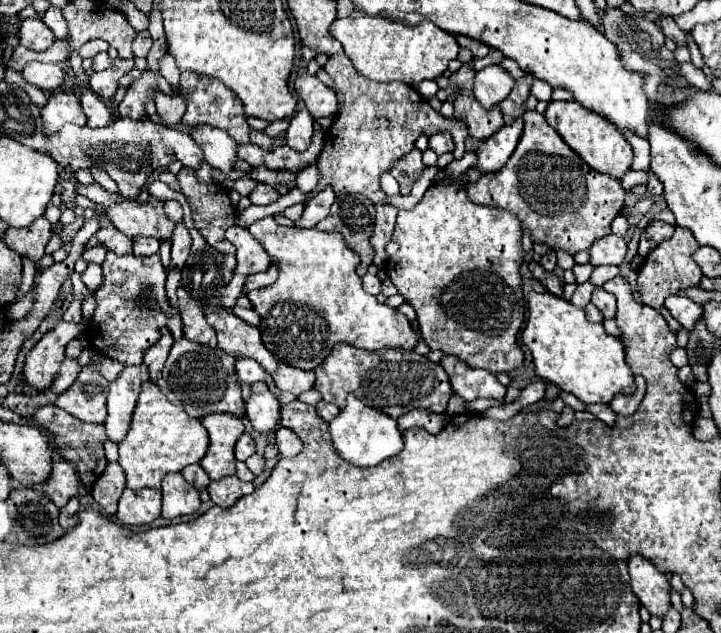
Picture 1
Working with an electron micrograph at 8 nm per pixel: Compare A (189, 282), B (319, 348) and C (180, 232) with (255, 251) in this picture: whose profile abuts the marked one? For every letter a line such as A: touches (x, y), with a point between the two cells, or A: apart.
A: touches (235, 264)
B: touches (261, 245)
C: apart

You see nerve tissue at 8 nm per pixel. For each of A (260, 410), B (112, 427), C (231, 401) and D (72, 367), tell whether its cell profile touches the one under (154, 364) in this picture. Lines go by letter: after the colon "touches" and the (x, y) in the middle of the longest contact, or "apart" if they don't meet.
A: apart
B: touches (147, 369)
C: touches (163, 368)
D: apart

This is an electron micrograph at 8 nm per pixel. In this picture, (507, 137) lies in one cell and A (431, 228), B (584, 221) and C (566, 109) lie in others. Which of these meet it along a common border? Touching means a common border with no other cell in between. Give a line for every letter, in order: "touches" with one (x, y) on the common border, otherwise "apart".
A: apart
B: touches (513, 150)
C: apart

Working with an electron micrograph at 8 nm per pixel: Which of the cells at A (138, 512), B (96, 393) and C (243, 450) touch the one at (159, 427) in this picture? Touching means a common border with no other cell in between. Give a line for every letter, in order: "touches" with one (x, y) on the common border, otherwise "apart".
A: touches (143, 487)
B: apart
C: apart

